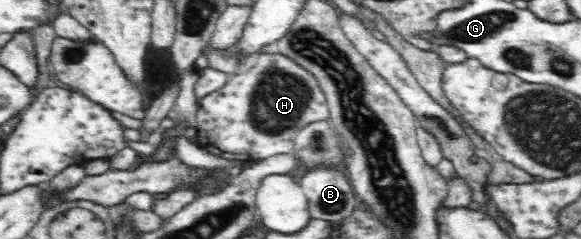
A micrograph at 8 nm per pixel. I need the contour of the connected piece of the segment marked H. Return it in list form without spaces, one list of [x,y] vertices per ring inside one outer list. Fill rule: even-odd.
[[[261,53],[253,68],[242,74],[230,76],[226,86],[198,101],[200,109],[196,116],[196,129],[198,129],[196,143],[218,158],[261,161],[274,155],[293,152],[296,138],[302,129],[308,124],[330,119],[327,100],[317,80],[302,66],[298,66],[283,54]]]

